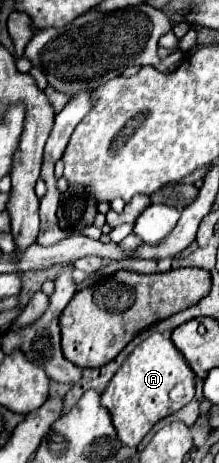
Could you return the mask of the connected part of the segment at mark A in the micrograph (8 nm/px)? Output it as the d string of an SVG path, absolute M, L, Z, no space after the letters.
M152 333L148 339L144 339L122 363L122 367L102 393L102 405L112 415L118 439L128 447L136 447L154 423L192 401L194 379L194 371L188 367L186 359L166 335Z

